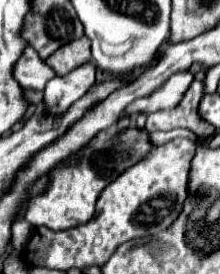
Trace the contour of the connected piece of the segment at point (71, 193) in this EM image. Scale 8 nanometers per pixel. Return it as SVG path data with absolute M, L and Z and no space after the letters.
M127 128L123 132L105 130L97 134L89 146L85 148L79 164L71 168L59 168L51 174L51 184L45 194L31 202L25 220L31 226L47 226L49 230L67 230L79 224L85 224L95 214L95 202L101 190L127 166L133 166L143 154L147 154L153 146L149 144L149 134L145 130Z

